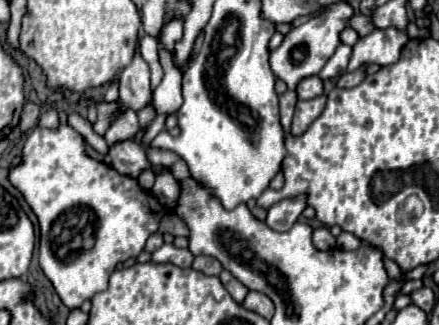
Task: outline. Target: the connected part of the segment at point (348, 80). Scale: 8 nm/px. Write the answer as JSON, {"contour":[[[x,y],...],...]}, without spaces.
{"contour":[[[361,66],[361,68],[355,70],[355,72],[345,72],[345,74],[341,74],[339,80],[337,80],[337,86],[339,86],[339,88],[353,88],[353,86],[357,86],[363,78],[365,78],[365,66]]]}

